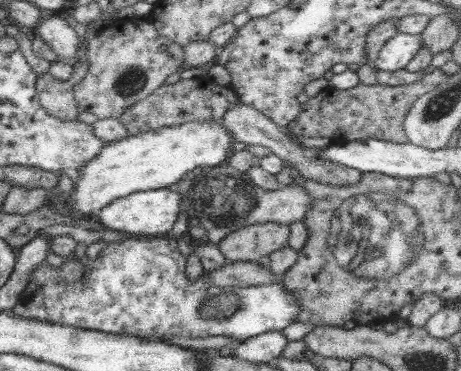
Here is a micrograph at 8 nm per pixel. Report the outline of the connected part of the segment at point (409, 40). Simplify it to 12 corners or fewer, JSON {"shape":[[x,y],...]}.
{"shape":[[396,33],[379,50],[374,65],[396,72],[421,49],[419,35]]}

